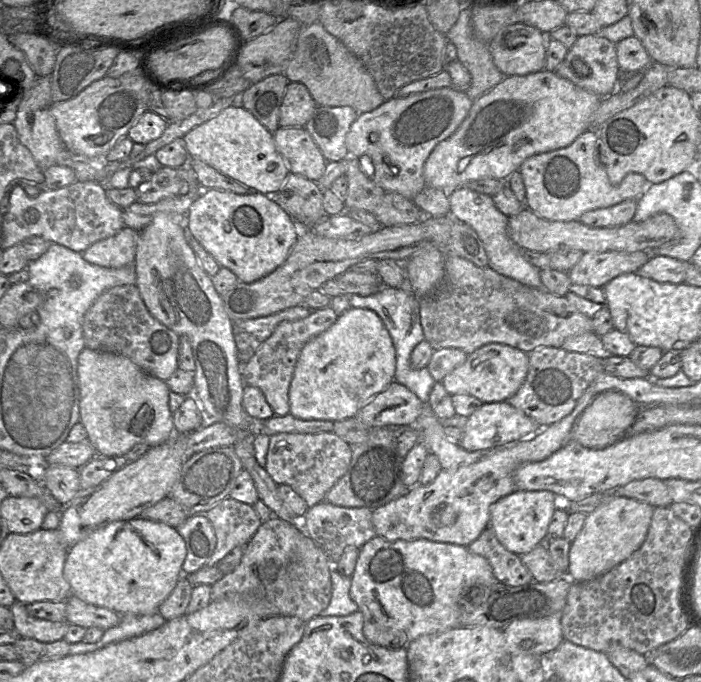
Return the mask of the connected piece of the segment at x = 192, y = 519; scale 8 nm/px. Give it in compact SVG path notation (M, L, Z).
M191 515L175 528L183 537L187 554L182 565L183 575L202 569L214 553L217 539L214 528L206 515Z

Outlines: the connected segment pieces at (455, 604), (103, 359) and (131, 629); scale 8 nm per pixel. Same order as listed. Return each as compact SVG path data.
M375 536L360 549L351 577L350 598L363 615L363 634L378 646L388 649L407 648L422 635L438 634L459 625L460 604L467 600L470 590L471 604L480 606L487 598L487 589L499 582L491 565L484 557L470 552L468 547L434 542L427 539L389 541Z
M86 347L78 355L77 375L80 422L96 455L124 457L136 444L152 447L173 437L170 389L164 380L143 371L123 355Z
M158 613L153 615L121 615L118 625L104 631L101 639L94 643L81 641L70 644L70 655L94 652L111 643L143 635L162 626L166 620Z

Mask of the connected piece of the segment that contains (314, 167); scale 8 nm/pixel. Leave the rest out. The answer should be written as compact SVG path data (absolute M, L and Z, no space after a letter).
M279 127L273 138L291 173L318 182L327 160L305 127Z

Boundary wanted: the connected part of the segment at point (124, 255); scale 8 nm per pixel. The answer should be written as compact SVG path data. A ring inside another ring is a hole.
M126 226L114 236L92 244L82 256L90 264L105 268L134 264L138 237L138 231Z

